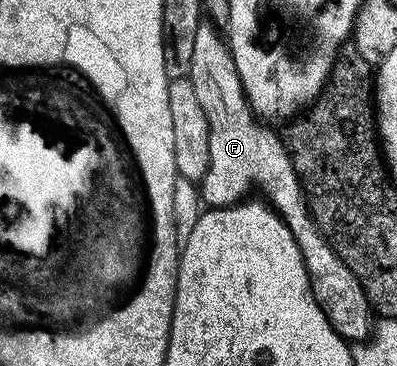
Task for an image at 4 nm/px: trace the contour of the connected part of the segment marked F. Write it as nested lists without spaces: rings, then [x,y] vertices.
[[[212,23],[201,24],[195,34],[192,62],[187,66],[187,76],[191,79],[194,94],[209,123],[209,168],[199,181],[202,201],[210,209],[227,208],[248,197],[249,187],[254,184],[262,192],[260,195],[269,207],[284,220],[287,230],[291,230],[303,254],[313,296],[331,326],[347,342],[364,342],[369,339],[375,323],[375,313],[369,307],[367,294],[359,278],[347,270],[339,254],[331,250],[327,238],[323,238],[315,218],[309,212],[309,203],[305,201],[288,147],[282,137],[280,140],[268,132],[265,129],[268,127],[262,126],[253,115],[228,43],[217,33],[218,29]]]

